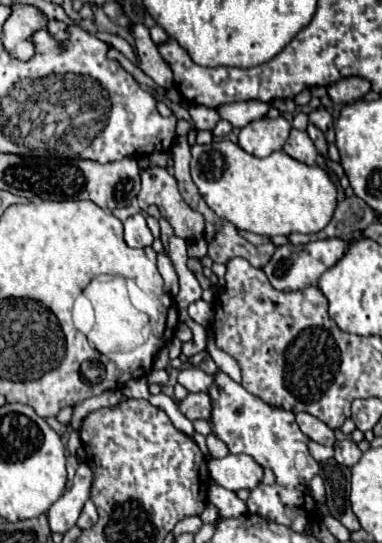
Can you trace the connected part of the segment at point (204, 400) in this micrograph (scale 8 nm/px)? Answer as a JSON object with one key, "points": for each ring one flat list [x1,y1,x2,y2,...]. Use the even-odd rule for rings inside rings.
{"points":[[190,393,186,399,178,401,178,409,190,419,210,419,210,397,206,393]]}

